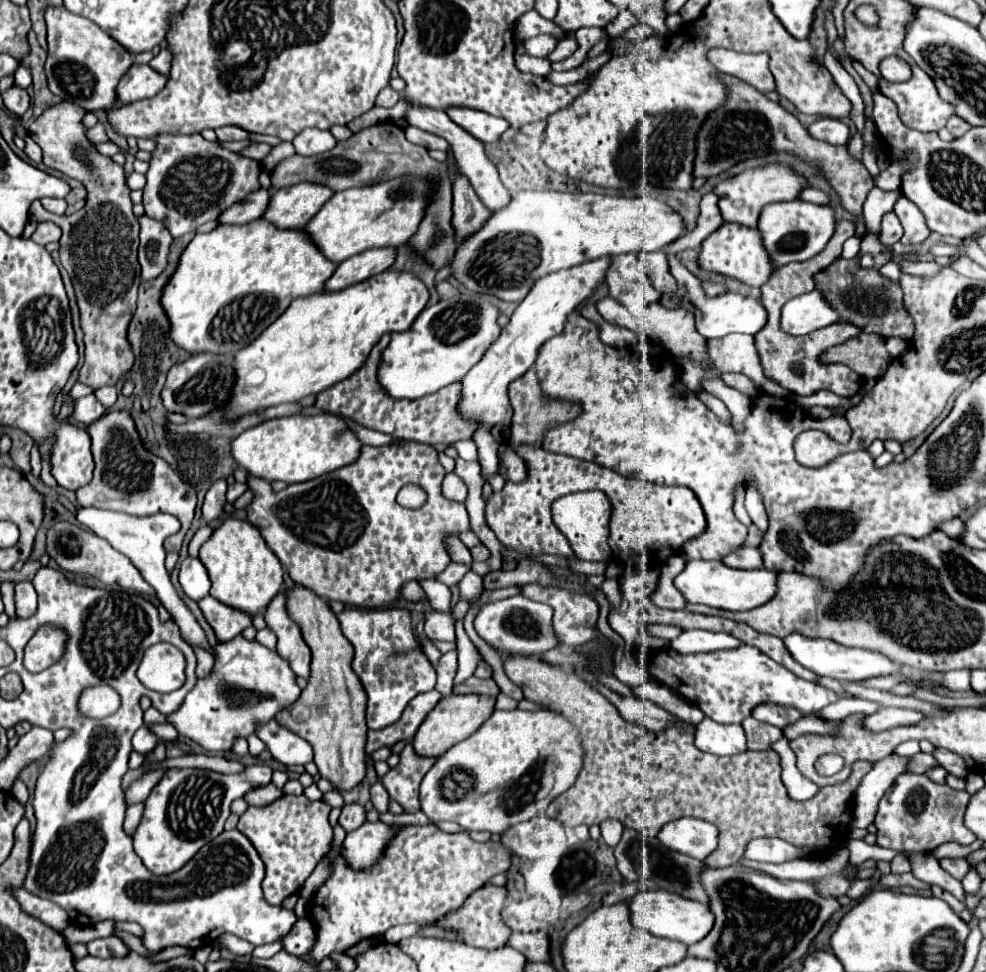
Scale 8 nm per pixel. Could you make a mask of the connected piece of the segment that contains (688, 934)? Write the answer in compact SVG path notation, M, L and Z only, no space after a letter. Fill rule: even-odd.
M652 890L652 892L640 892L634 896L630 902L632 910L632 922L638 928L648 930L654 936L668 938L668 940L678 940L686 946L692 946L700 942L714 926L714 914L708 904L694 902L690 898L682 898L680 894L668 892L668 890Z

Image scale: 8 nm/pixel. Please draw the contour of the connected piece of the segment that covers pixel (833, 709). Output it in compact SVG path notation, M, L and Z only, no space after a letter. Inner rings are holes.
M840 700L836 704L826 706L824 710L820 710L818 714L824 718L836 718L836 720L844 720L850 714L874 714L878 710L878 704L868 702L868 700Z

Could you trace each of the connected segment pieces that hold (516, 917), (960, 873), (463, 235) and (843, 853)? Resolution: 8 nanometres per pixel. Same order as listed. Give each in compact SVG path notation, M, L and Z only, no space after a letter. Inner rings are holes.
M532 896L526 902L526 906L518 904L518 902L510 904L504 910L504 920L512 930L534 932L534 930L542 928L548 912L550 912L550 904L540 896Z
M942 858L942 860L938 860L938 862L940 862L940 866L942 866L950 876L954 876L956 880L962 880L962 878L968 874L968 870L970 870L970 864L968 864L966 858Z
M458 176L454 182L454 204L452 204L452 226L458 236L458 244L462 244L470 234L476 234L490 218L490 210L482 206L480 198L472 190L466 176Z
M848 848L842 850L834 850L834 854L826 856L826 858L816 858L816 860L790 860L784 864L770 864L768 866L768 874L774 878L782 878L782 880L800 880L800 882L810 882L814 884L816 890L820 890L822 896L830 896L830 898L840 898L846 894L846 890L850 888L852 882L848 882L844 878L844 868L848 866Z

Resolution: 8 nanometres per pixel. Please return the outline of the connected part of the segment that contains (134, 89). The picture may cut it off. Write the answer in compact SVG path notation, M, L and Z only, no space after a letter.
M132 64L118 84L118 100L122 104L128 104L142 98L152 98L166 86L166 82L168 76L158 74L148 64Z

